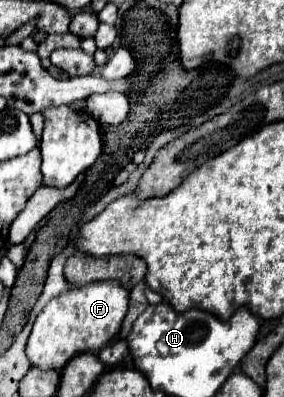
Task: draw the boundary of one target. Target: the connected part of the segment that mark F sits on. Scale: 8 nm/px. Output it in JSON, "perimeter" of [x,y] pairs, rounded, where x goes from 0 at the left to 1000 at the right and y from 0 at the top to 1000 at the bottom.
{"perimeter":[[[352,708],[275,728],[239,728],[211,748],[183,753],[183,768],[162,768],[148,804],[127,804],[127,849],[99,854],[99,889],[92,889],[106,919],[134,929],[218,929],[246,909],[246,899],[268,899],[275,889],[352,884],[423,834],[444,783],[451,783],[451,728],[437,728],[401,708]]]}

